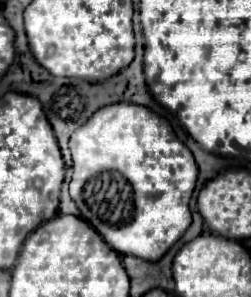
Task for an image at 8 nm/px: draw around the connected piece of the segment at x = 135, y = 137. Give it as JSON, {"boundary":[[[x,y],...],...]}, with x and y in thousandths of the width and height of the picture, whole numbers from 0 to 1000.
{"boundary":[[[470,343],[398,364],[375,391],[295,444],[279,465],[287,512],[287,606],[279,606],[279,660],[303,680],[327,734],[398,781],[398,795],[454,835],[470,855],[542,862],[590,882],[637,875],[749,774],[757,727],[757,667],[781,626],[789,566],[765,512],[701,465],[669,404],[637,397],[606,370]]]}

